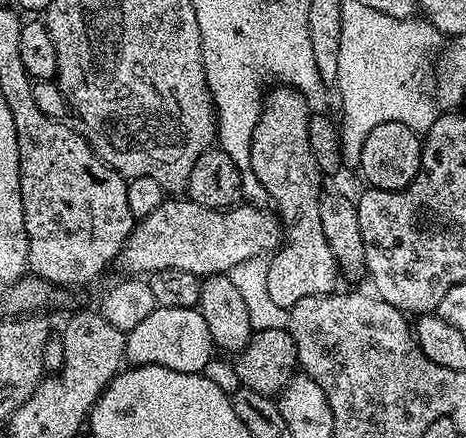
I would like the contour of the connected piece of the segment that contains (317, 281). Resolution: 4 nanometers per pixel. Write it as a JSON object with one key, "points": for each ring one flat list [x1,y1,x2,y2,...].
{"points":[[277,84,272,89,264,95,261,118,251,136,251,170,263,184,268,201,277,205,275,213,283,231,281,245,268,259,267,292,275,304,288,308,303,296,334,293,339,271,319,221,323,175,311,152,311,140,307,140,311,107,292,86]]}

